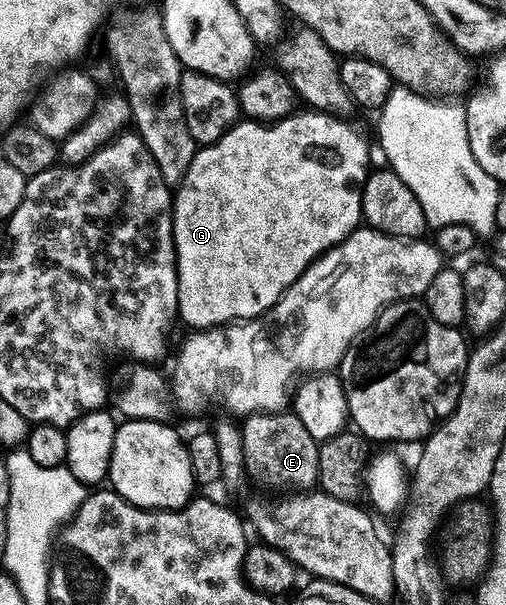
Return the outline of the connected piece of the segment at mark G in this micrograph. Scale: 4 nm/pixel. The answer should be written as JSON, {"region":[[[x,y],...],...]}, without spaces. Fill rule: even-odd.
{"region":[[[305,109],[305,112],[294,113],[286,119],[278,119],[272,125],[262,125],[256,121],[241,121],[230,129],[219,141],[202,146],[191,161],[191,165],[187,169],[187,173],[182,177],[181,182],[175,188],[175,194],[171,199],[171,222],[173,224],[173,244],[177,247],[177,313],[180,322],[186,323],[189,329],[204,329],[206,327],[220,327],[226,323],[236,323],[243,319],[256,319],[258,315],[263,314],[267,309],[271,309],[271,305],[275,305],[275,301],[279,301],[279,297],[283,292],[290,287],[294,281],[298,279],[310,265],[315,262],[321,254],[329,251],[333,247],[337,247],[344,241],[345,238],[358,227],[362,226],[363,220],[361,217],[361,186],[365,184],[365,176],[370,170],[369,164],[369,147],[365,144],[365,139],[349,124],[344,118],[335,115],[326,115],[323,111],[315,111]]]}

